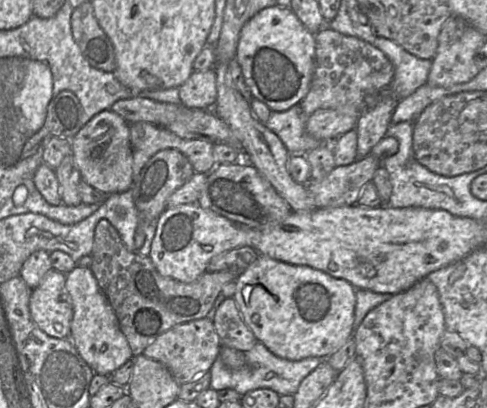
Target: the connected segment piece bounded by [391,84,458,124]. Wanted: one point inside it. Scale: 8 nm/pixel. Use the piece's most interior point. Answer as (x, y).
(408, 109)

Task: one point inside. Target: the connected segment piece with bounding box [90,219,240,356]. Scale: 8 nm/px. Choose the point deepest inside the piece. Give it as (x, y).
(147, 304)

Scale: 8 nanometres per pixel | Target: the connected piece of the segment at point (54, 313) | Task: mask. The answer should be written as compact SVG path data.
M54 269L48 271L40 284L32 290L29 302L30 314L36 325L47 335L69 339L73 320L73 306L65 288L66 274Z

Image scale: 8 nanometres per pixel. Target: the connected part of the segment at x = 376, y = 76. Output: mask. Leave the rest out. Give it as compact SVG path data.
M322 27L315 34L315 65L306 96L299 103L307 116L320 109L360 108L363 113L371 104L370 95L385 89L394 77L394 66L385 54L370 43Z

